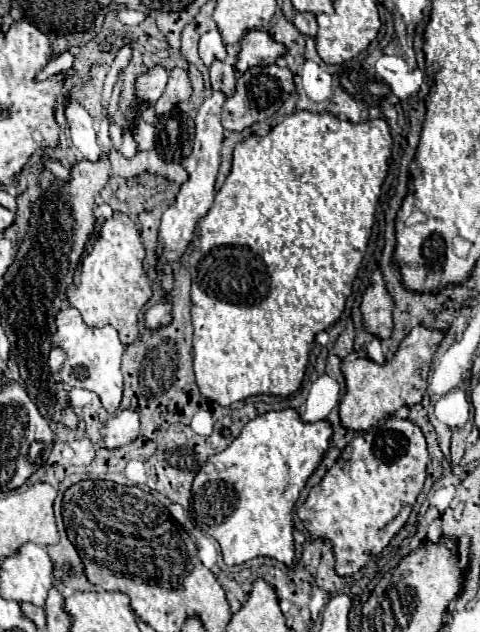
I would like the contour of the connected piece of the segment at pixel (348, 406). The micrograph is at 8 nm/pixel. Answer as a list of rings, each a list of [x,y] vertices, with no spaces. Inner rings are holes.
[[[425,325],[413,327],[407,337],[401,341],[393,359],[387,363],[375,363],[365,357],[345,359],[341,369],[347,381],[347,395],[341,399],[341,423],[351,431],[367,431],[377,421],[391,417],[399,407],[415,405],[423,399],[427,391],[427,373],[433,361],[433,355],[445,337],[443,331],[429,329]]]

